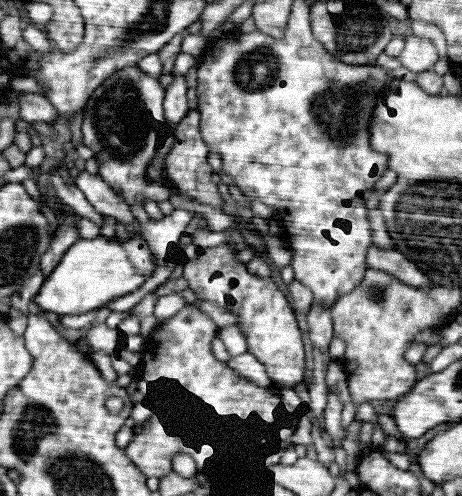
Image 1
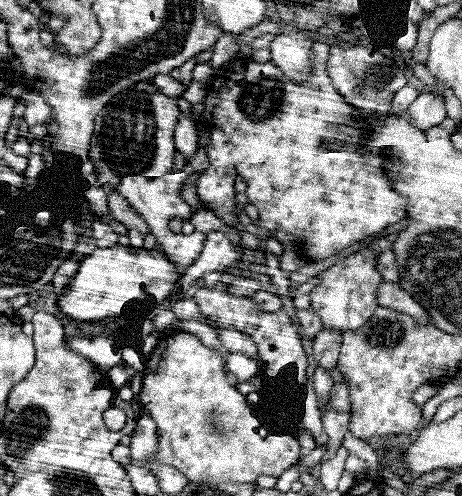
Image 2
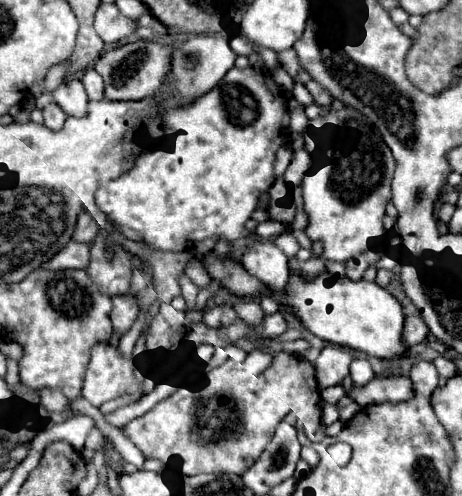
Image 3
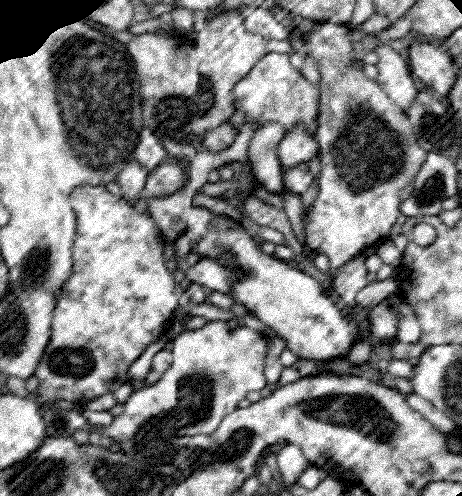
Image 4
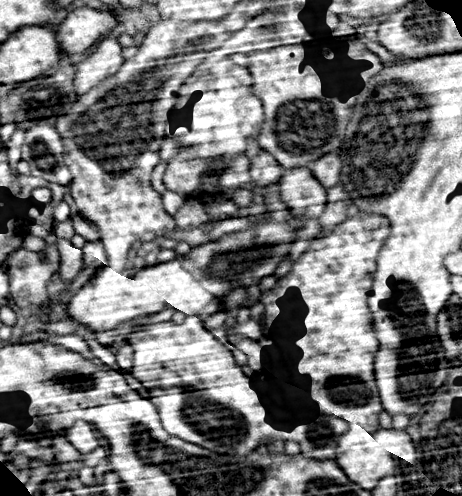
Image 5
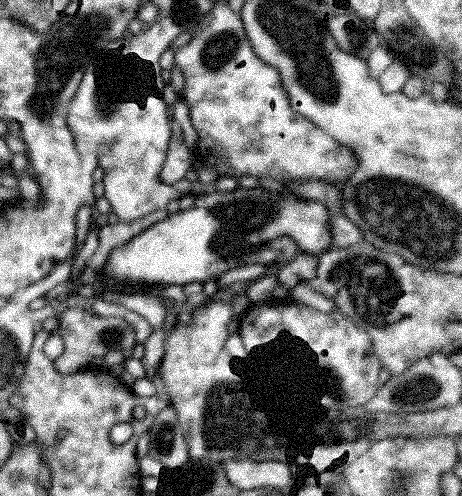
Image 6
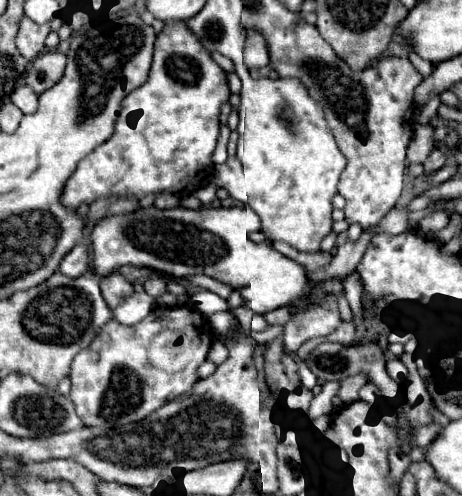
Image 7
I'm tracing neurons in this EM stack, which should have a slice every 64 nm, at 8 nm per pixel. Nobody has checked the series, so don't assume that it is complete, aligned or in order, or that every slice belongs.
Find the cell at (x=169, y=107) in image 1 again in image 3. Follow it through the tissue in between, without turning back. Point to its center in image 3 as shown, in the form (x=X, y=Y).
(x=298, y=165)

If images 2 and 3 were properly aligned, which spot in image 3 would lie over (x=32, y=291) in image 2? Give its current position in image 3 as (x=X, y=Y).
(x=446, y=345)

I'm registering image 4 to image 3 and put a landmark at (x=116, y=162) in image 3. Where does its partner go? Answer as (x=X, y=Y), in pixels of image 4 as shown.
(x=58, y=220)

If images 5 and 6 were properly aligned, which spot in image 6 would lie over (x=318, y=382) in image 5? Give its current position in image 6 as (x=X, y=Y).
(x=207, y=79)

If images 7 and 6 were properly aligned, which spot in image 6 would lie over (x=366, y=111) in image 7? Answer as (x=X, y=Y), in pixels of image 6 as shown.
(x=37, y=76)

